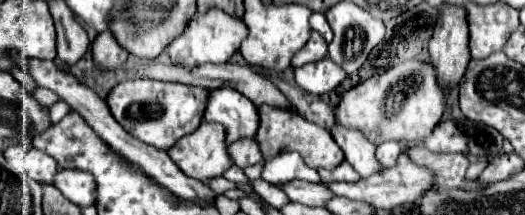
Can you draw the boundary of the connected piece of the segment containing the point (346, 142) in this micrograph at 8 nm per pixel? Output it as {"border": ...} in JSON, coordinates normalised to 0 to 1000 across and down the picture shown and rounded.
{"border":[[[636,581],[632,600],[636,656],[655,702],[659,749],[690,814],[705,823],[712,805],[724,805],[731,777],[716,740],[716,674],[709,674],[682,600],[659,600],[651,581]]]}

